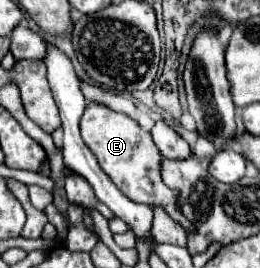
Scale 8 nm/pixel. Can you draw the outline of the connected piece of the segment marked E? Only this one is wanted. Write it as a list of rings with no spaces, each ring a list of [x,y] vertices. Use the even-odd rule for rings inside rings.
[[[89,103],[81,117],[81,137],[85,145],[97,157],[101,169],[109,175],[109,179],[117,185],[117,189],[135,203],[143,203],[149,207],[163,207],[169,217],[179,223],[187,233],[193,233],[195,227],[179,209],[179,191],[167,187],[161,181],[161,153],[155,147],[151,133],[139,127],[131,117],[117,113],[101,103]]]

